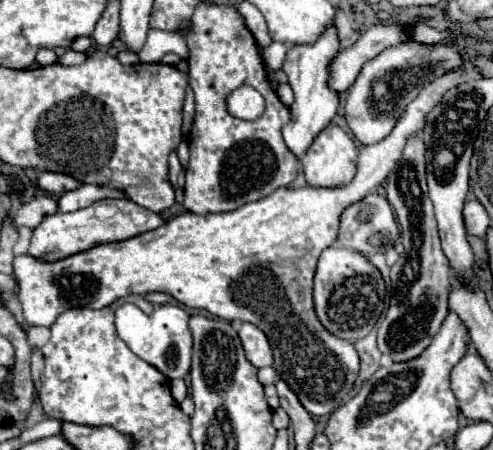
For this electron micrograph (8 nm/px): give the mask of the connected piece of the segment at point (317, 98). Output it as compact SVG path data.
M333 23L329 25L329 29L325 29L325 33L321 33L321 37L317 37L315 43L293 45L285 55L283 71L289 77L289 85L295 93L295 103L289 107L291 121L283 127L283 139L297 157L303 157L303 153L315 141L317 133L321 133L321 129L325 129L337 113L339 93L333 93L333 89L329 89L329 61L333 61L337 53L339 53L339 35L337 25Z

